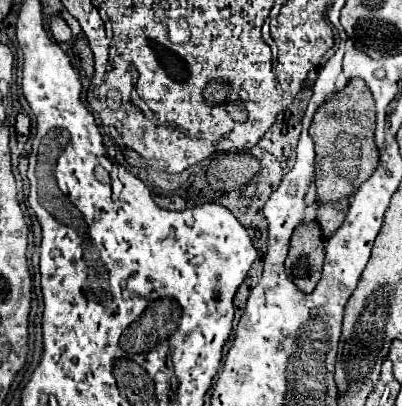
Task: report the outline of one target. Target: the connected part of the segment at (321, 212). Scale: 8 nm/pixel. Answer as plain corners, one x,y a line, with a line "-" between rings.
348,199
338,201
338,203
320,205
320,209
318,209
318,223
322,227
322,233
326,237
330,237
344,223
346,213
348,213

